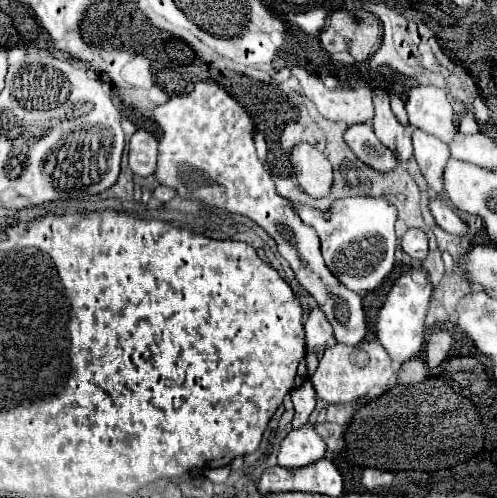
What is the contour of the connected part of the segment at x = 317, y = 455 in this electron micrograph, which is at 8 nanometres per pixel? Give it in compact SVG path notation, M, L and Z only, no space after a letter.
M306 424L304 428L290 432L282 440L282 446L278 452L278 466L296 470L322 460L324 454L326 454L324 440L314 432L312 424Z

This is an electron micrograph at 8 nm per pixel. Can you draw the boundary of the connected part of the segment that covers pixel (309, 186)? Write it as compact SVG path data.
M296 144L290 152L290 164L300 188L312 198L322 198L332 186L332 164L310 144Z

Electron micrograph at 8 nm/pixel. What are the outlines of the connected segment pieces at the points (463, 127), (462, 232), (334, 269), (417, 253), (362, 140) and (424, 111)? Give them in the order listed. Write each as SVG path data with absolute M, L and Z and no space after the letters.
M466 114L466 116L460 118L458 130L459 132L464 132L464 134L478 134L478 132L480 132L480 130L478 130L478 124L474 122L474 118L472 118L470 114Z
M430 198L430 212L442 230L446 230L458 238L468 236L468 224L446 202L442 202L438 198Z
M378 196L338 198L326 212L300 206L298 216L302 218L302 222L310 224L318 232L322 256L328 270L352 292L358 294L370 292L390 274L394 266L394 252L398 246L398 238L394 234L396 206L386 202L386 198Z
M410 228L402 236L400 246L406 254L410 254L416 260L424 260L428 256L428 236L420 228Z
M354 124L344 132L346 144L368 166L386 172L397 165L398 160L386 146L382 146L374 134L372 124Z
M414 86L408 90L406 112L410 124L450 144L456 136L454 110L448 96L438 86Z

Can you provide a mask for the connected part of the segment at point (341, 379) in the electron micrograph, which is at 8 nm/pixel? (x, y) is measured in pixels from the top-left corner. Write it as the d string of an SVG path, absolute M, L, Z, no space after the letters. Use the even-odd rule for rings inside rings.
M360 342L358 346L344 346L336 344L332 348L326 348L318 370L310 376L310 382L314 386L316 398L328 402L328 404L348 404L356 398L364 396L374 386L386 386L392 376L392 360L382 350L380 342Z

